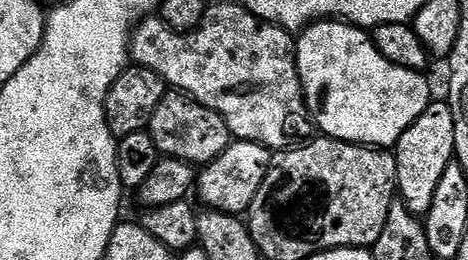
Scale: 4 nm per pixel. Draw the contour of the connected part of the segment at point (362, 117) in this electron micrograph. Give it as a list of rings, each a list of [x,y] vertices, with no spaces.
[[[334,18],[317,20],[298,33],[295,65],[311,119],[316,129],[332,140],[362,144],[376,150],[394,149],[401,134],[405,134],[405,130],[409,130],[409,126],[413,126],[413,122],[417,122],[417,118],[421,118],[421,114],[425,114],[425,110],[433,103],[431,84],[423,72],[414,72],[405,66],[393,66],[393,62],[389,62],[389,58],[377,50],[370,31]]]

